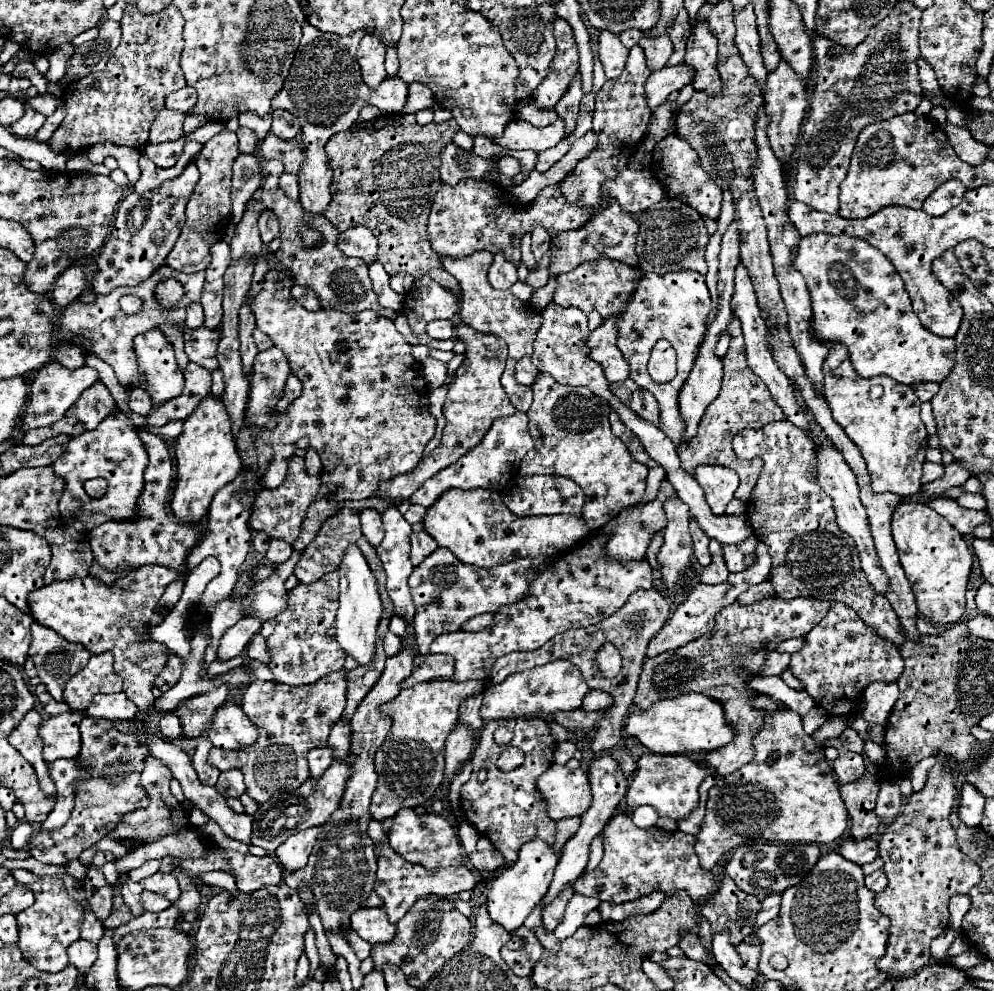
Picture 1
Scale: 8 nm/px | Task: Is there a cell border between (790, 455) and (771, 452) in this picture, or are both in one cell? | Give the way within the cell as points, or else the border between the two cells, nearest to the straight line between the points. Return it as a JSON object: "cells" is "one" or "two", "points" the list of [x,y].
{"cells":"one","points":[[780,455]]}

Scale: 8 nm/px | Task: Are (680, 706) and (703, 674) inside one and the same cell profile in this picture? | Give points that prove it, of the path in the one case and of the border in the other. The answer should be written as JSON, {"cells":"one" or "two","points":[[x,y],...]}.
{"cells":"two","points":[[641,710],[646,711],[650,709],[656,702],[693,692],[702,693],[705,697],[718,701],[723,706],[724,714]]}

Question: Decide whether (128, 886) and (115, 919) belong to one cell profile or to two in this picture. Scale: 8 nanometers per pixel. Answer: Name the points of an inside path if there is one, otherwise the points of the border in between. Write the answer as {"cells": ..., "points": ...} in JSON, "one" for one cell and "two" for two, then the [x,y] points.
{"cells":"two","points":[[120,892],[125,905],[131,910],[133,919]]}

